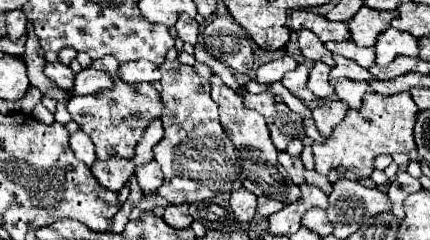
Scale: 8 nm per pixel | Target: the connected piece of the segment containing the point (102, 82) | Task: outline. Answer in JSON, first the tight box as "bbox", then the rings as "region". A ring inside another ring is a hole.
{"bbox":[69,67,113,95],"region":[[[93,67],[77,73],[75,77],[75,85],[73,89],[69,89],[69,95],[89,95],[89,93],[97,93],[101,89],[109,89],[113,87],[111,77],[105,71],[97,71]]]}

